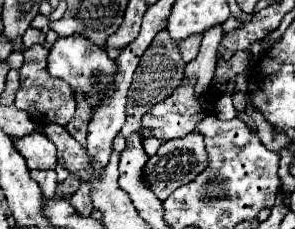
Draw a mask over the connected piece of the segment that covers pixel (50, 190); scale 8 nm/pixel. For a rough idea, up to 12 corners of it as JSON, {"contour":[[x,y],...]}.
{"contour":[[30,171],[44,197],[58,185],[56,171]]}

